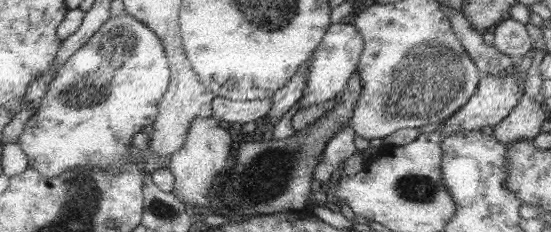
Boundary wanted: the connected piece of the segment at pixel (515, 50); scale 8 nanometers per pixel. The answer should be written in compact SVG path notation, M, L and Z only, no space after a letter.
M511 18L496 25L492 34L492 45L501 54L506 54L514 60L519 60L531 48L532 38L525 31L525 25Z

